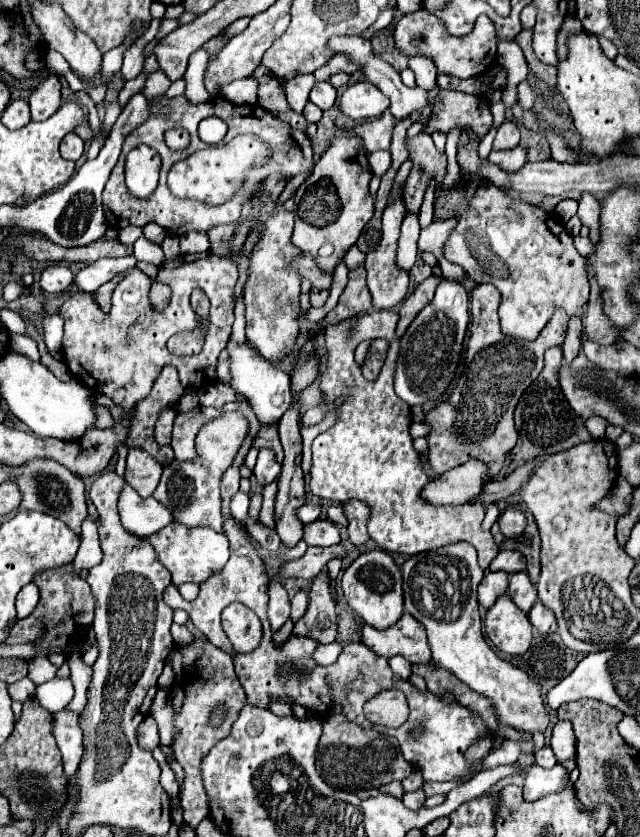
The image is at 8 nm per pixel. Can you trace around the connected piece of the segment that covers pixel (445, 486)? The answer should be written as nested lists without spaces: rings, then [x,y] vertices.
[[[469,460],[463,466],[457,466],[449,470],[447,474],[441,474],[427,482],[423,486],[423,500],[435,506],[445,504],[467,504],[475,500],[481,492],[485,474],[485,464],[479,460]]]

